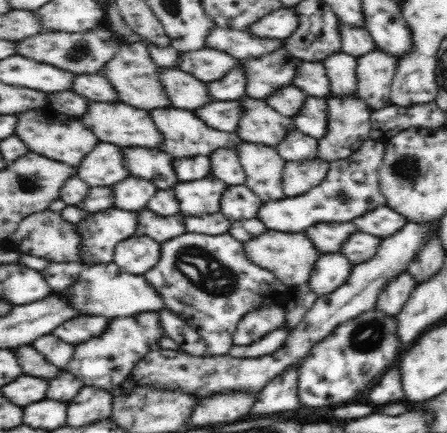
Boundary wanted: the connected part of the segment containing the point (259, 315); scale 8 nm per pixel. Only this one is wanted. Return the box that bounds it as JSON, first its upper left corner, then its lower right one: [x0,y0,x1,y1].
[232,306,285,345]

